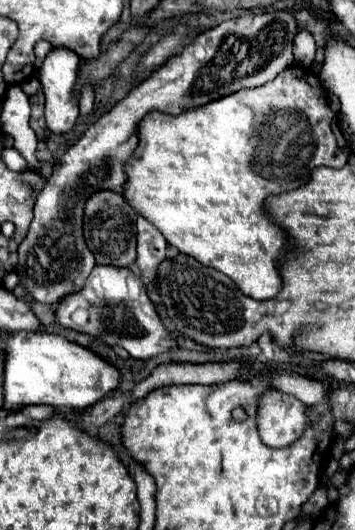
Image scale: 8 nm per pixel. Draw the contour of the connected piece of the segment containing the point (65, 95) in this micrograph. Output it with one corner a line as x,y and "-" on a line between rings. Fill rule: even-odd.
67,48
51,50
39,70
39,78
45,94
45,120
47,120
47,128
55,134
69,132
79,116
79,92
75,88
77,74
79,74
79,56

